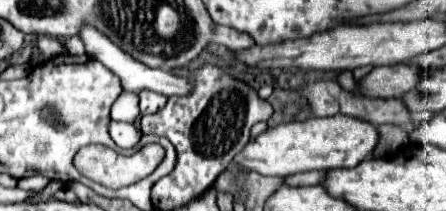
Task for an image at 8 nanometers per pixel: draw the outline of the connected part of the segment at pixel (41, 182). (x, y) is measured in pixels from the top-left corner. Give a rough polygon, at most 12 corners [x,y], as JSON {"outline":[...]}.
{"outline":[[44,176],[22,178],[22,190],[42,190],[50,180]]}

